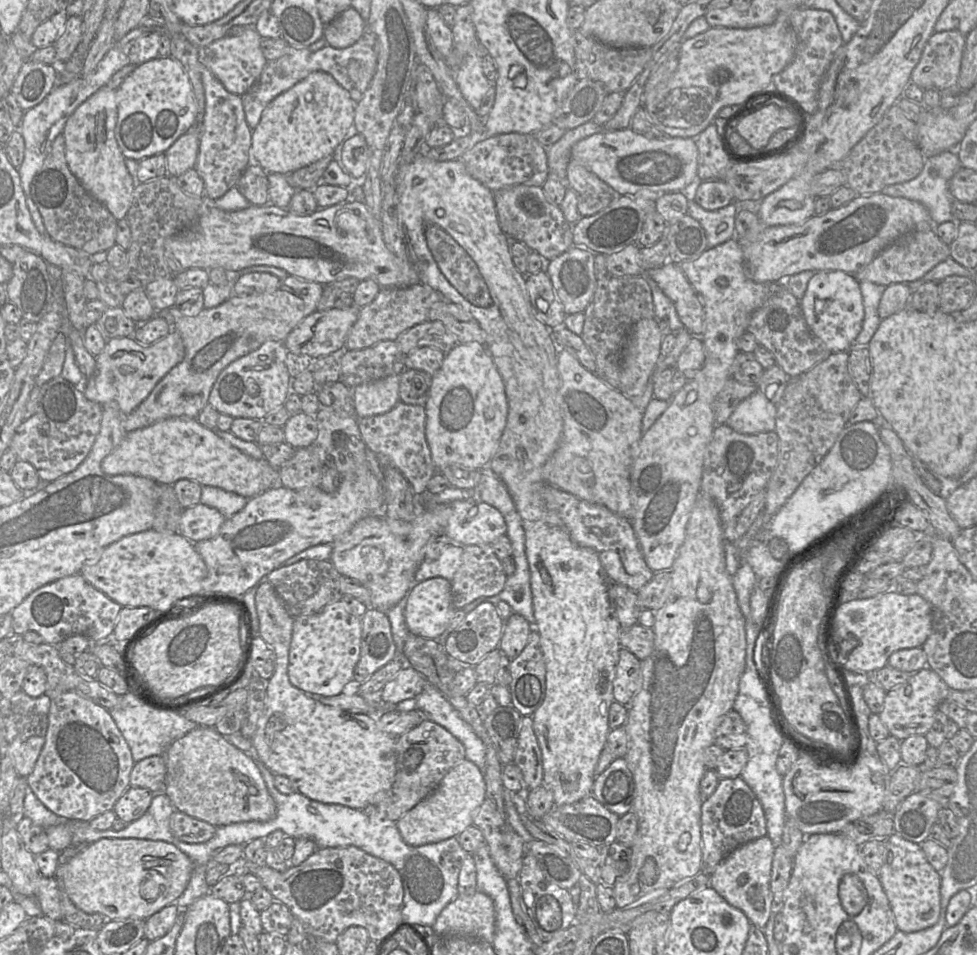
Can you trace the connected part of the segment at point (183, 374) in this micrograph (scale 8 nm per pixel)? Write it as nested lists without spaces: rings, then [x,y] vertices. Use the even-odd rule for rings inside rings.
[[[288,275],[285,279],[280,279],[277,288],[272,292],[248,296],[232,295],[217,307],[203,308],[196,316],[186,316],[173,306],[169,308],[173,317],[172,330],[180,334],[185,356],[157,383],[134,411],[122,417],[124,433],[171,417],[196,418],[208,404],[211,389],[220,372],[266,341],[283,342],[305,317],[316,310],[323,288],[317,282]]]

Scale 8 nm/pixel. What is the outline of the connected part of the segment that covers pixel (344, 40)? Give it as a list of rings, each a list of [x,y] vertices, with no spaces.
[[[349,7],[325,25],[323,37],[328,46],[345,49],[354,45],[366,30],[367,23],[355,9]]]

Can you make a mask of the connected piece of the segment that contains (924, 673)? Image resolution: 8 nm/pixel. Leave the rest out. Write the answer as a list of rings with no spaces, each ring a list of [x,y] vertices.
[[[928,665],[914,673],[905,683],[902,683],[886,692],[884,707],[879,714],[883,724],[887,727],[890,734],[904,740],[911,735],[925,735],[933,725],[935,715],[943,703],[947,702],[950,688],[941,677]]]

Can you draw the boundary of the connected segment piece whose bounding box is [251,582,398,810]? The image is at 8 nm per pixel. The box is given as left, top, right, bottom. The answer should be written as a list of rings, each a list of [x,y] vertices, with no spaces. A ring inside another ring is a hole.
[[[263,582],[259,585],[255,595],[255,604],[259,620],[259,636],[273,649],[275,653],[275,670],[272,677],[266,682],[266,701],[264,713],[259,721],[256,732],[251,738],[253,752],[257,759],[262,762],[272,773],[289,778],[295,785],[296,792],[307,796],[311,800],[325,804],[340,804],[359,810],[365,809],[371,804],[377,804],[381,801],[385,791],[390,788],[394,780],[396,773],[395,744],[398,737],[393,737],[392,735],[378,729],[375,719],[366,714],[354,714],[336,707],[324,705],[313,697],[310,697],[307,693],[294,687],[288,677],[289,650],[292,640],[294,618],[288,613],[284,603],[277,595],[273,585],[270,582]]]

